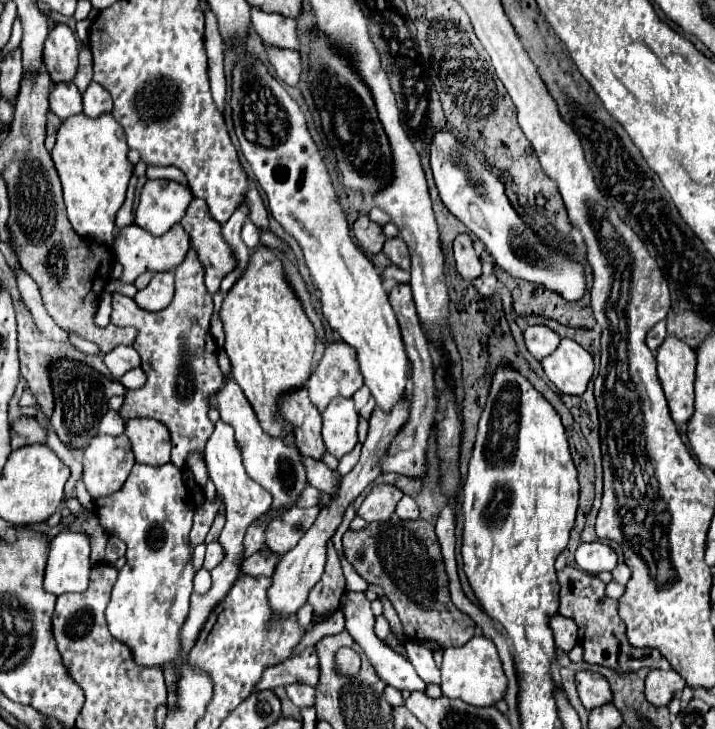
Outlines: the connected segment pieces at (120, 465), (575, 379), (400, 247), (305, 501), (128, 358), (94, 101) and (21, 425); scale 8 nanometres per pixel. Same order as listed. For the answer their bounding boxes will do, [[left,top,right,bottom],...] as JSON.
[[83,434,135,498],[541,338,593,394],[383,236,411,270],[296,485,321,508],[103,346,141,381],[83,82,113,118],[11,418,47,450]]

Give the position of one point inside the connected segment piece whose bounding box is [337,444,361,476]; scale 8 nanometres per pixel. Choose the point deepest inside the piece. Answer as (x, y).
(349, 460)

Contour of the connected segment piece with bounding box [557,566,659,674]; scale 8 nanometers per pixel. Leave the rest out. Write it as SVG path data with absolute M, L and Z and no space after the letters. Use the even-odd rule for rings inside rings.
M567 566L557 574L561 586L561 608L559 614L571 618L579 626L579 642L583 646L583 660L587 664L599 664L613 672L637 672L641 668L653 668L659 658L657 650L633 648L625 638L625 624L617 612L617 600L605 594L605 584L597 576L579 568Z

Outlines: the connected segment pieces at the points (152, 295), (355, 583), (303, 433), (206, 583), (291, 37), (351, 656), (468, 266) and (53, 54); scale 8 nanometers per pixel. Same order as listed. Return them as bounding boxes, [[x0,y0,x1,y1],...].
[[135,272,173,312],[341,558,369,592],[281,390,327,460],[195,568,211,594],[251,8,299,52],[336,647,361,677],[453,234,481,280],[43,24,77,84]]

